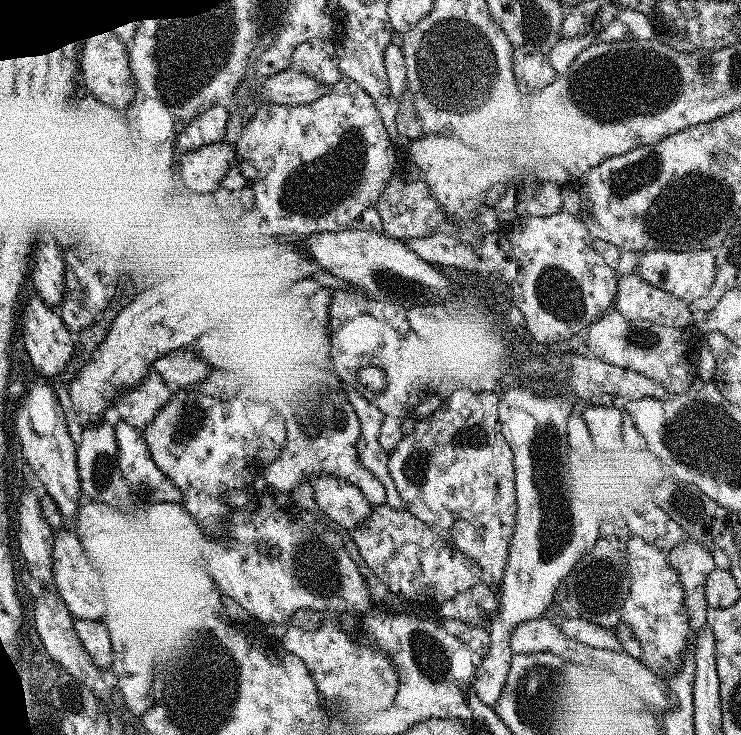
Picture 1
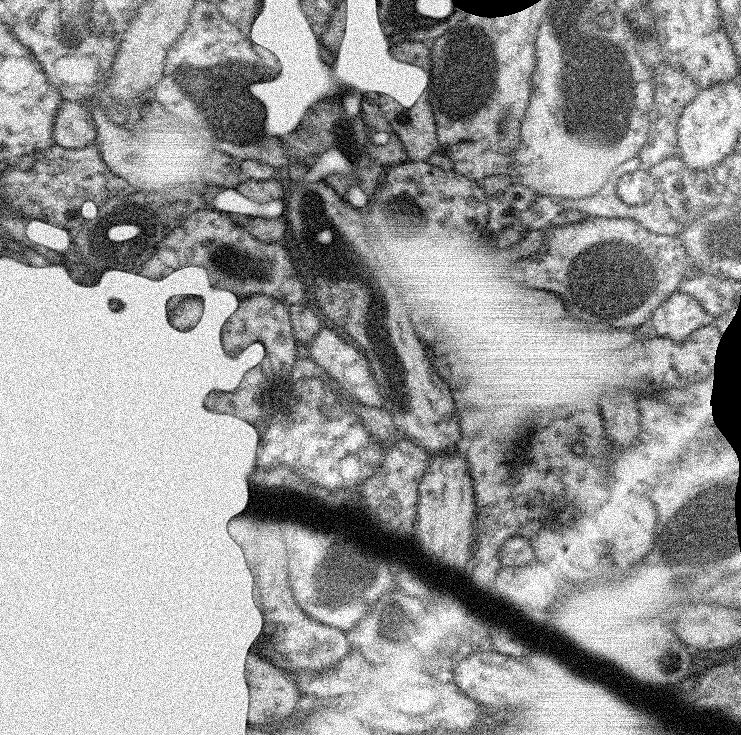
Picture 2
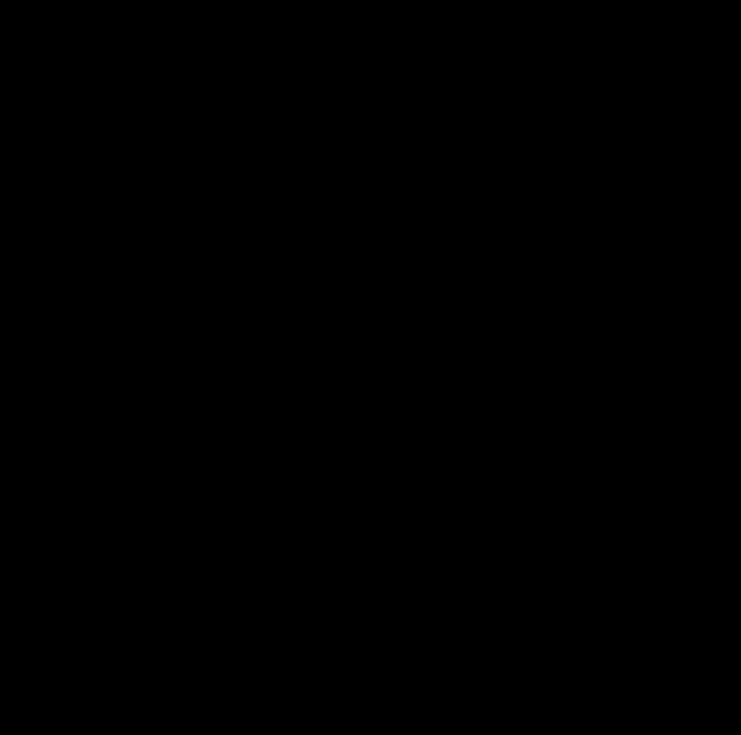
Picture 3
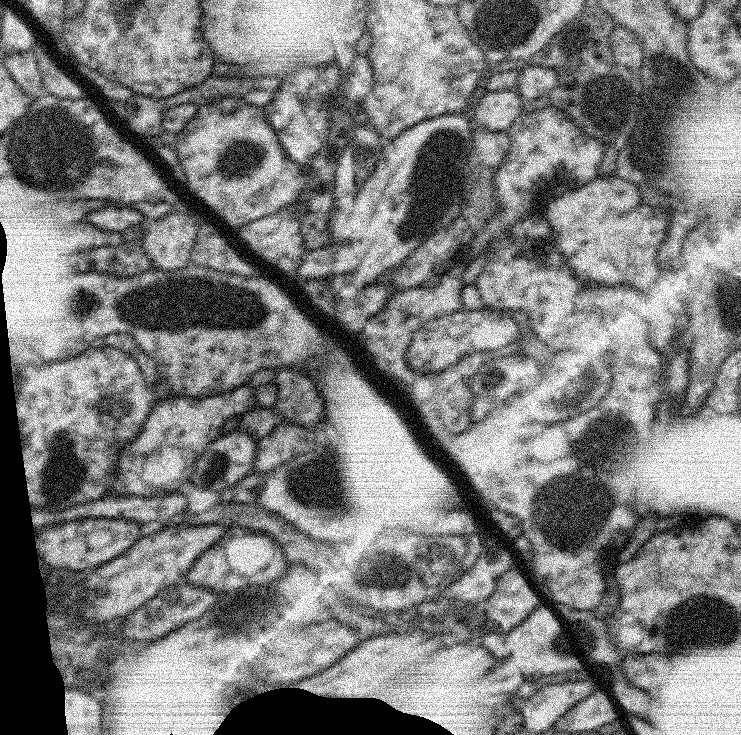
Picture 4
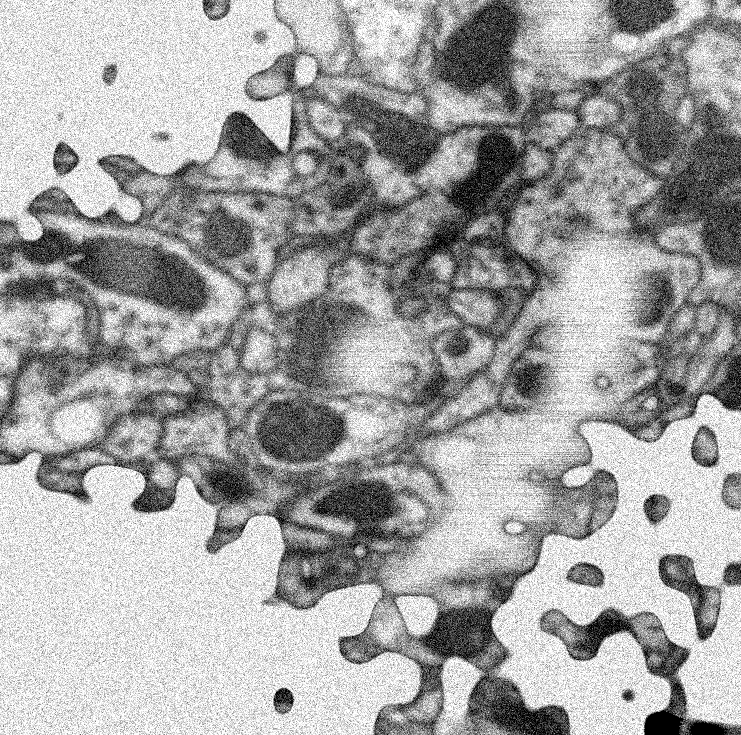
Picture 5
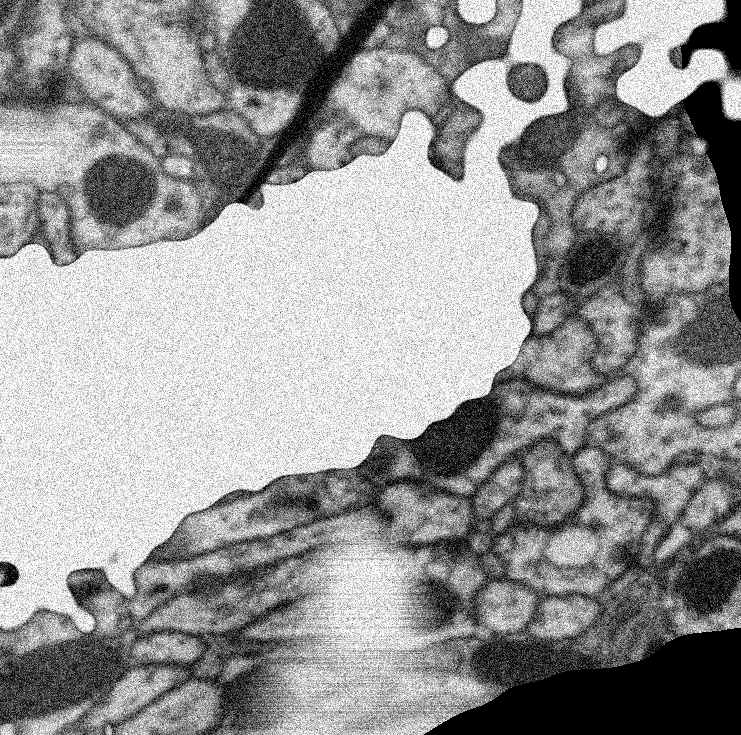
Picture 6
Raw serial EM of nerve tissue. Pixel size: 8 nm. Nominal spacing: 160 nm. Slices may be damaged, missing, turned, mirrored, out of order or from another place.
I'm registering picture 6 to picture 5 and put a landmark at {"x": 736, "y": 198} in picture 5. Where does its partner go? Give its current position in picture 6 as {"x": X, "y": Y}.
{"x": 528, "y": 87}

